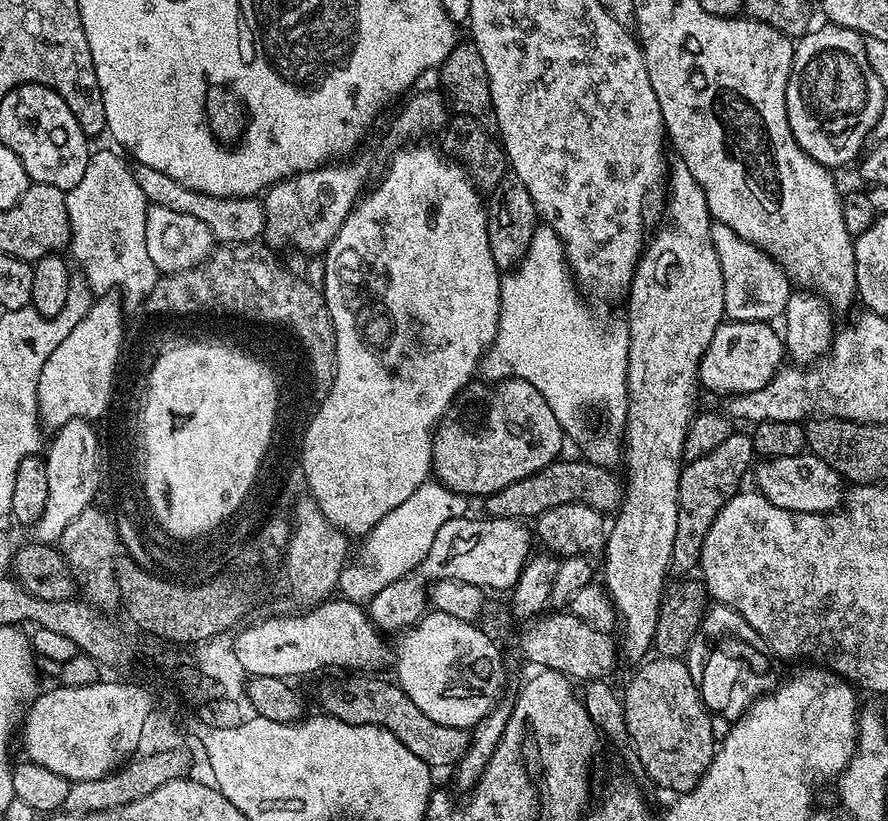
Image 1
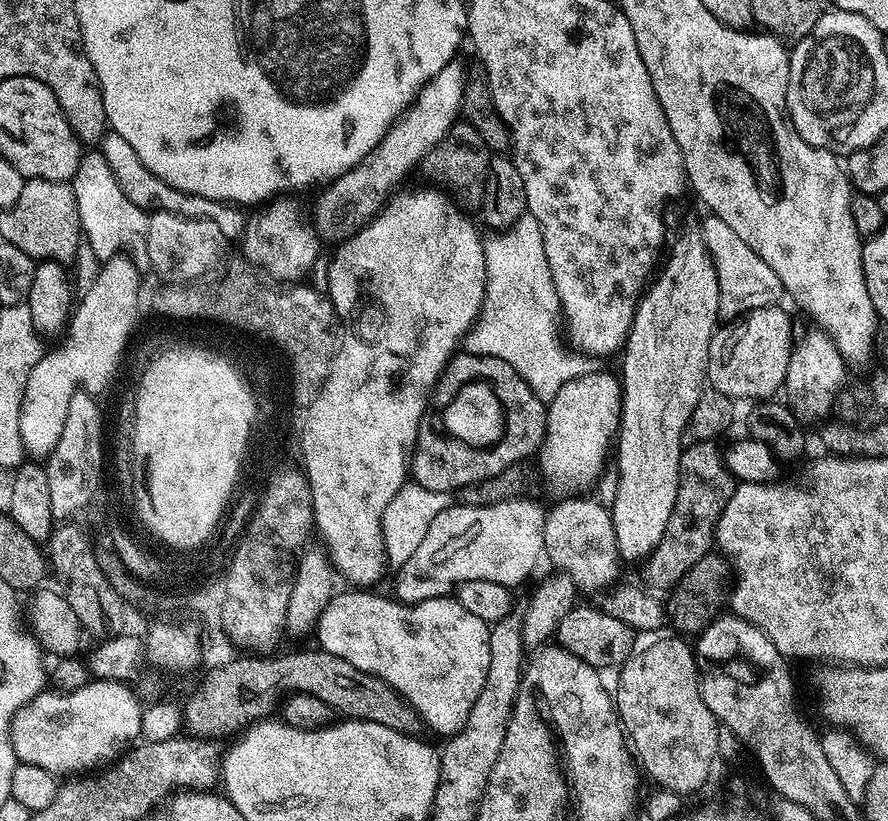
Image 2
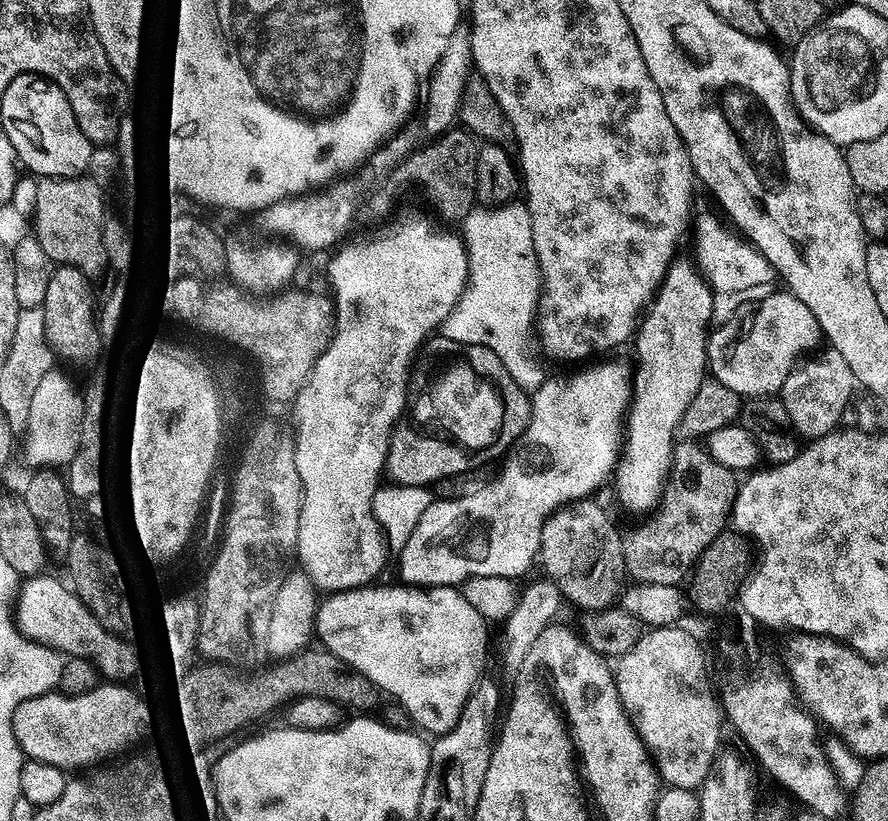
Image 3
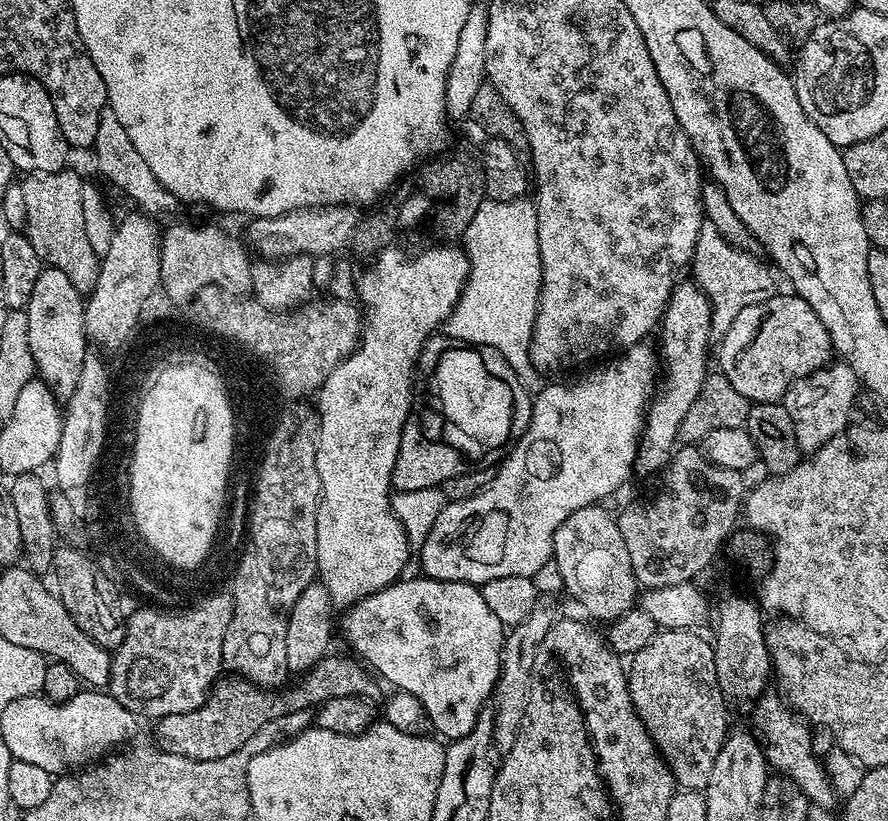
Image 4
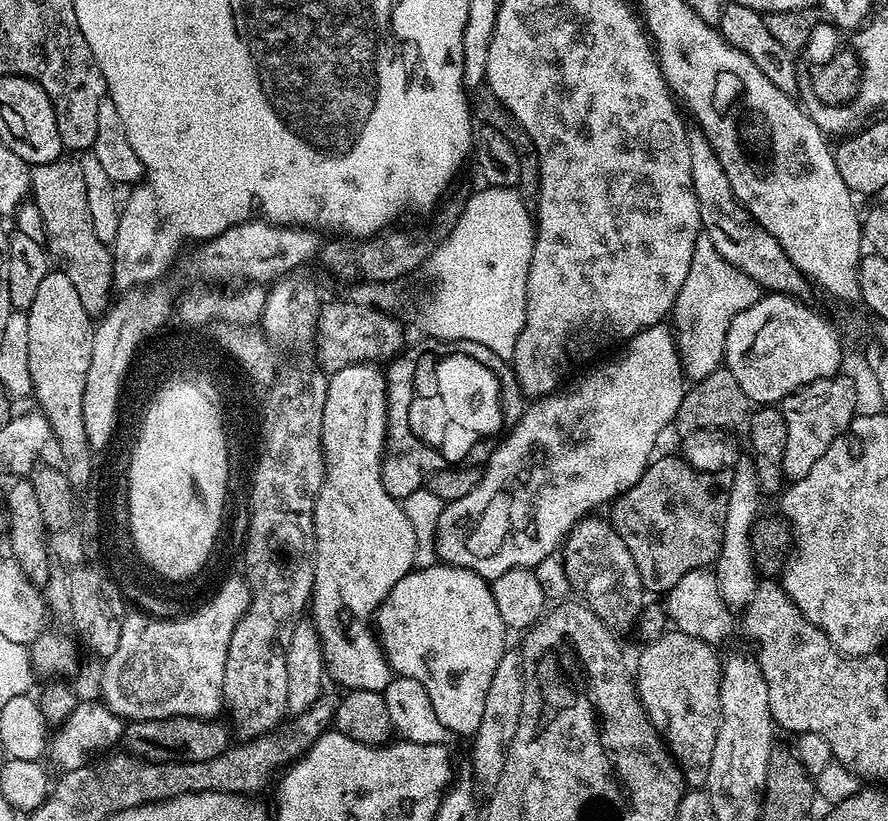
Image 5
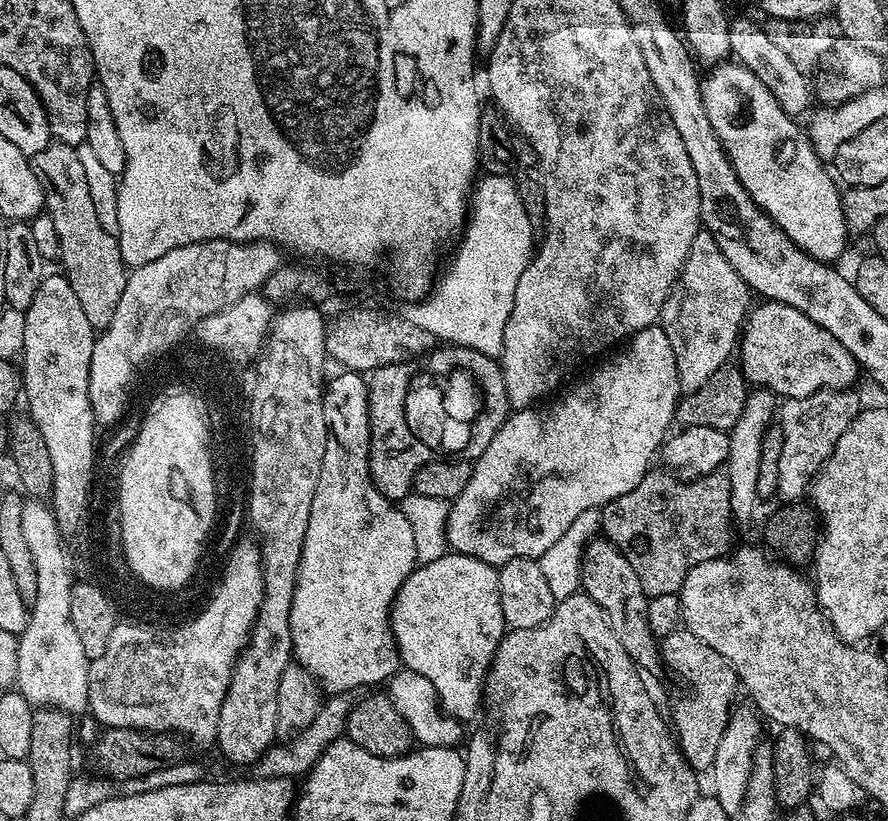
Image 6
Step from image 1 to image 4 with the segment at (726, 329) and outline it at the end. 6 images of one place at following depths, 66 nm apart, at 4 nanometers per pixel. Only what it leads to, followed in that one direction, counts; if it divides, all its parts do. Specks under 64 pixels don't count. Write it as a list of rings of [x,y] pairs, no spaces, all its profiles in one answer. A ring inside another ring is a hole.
[[[777,294],[758,306],[746,306],[730,330],[719,337],[720,353],[714,360],[720,363],[719,375],[725,376],[748,401],[775,404],[783,401],[784,391],[798,378],[806,378],[833,359],[834,349],[826,326],[810,310],[808,303],[795,294]]]

